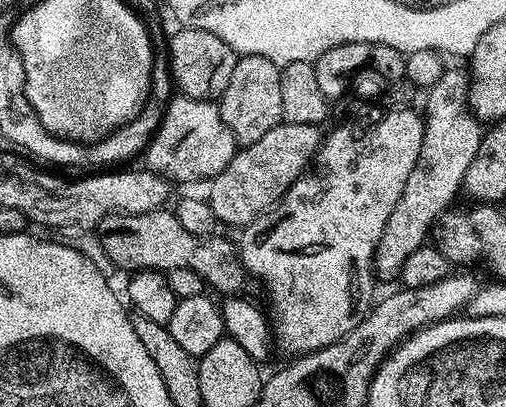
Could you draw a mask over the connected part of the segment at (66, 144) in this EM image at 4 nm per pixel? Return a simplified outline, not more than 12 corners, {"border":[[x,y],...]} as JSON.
{"border":[[168,55],[154,57],[140,114],[94,144],[20,133],[42,163],[91,170],[142,155],[175,88]]}

